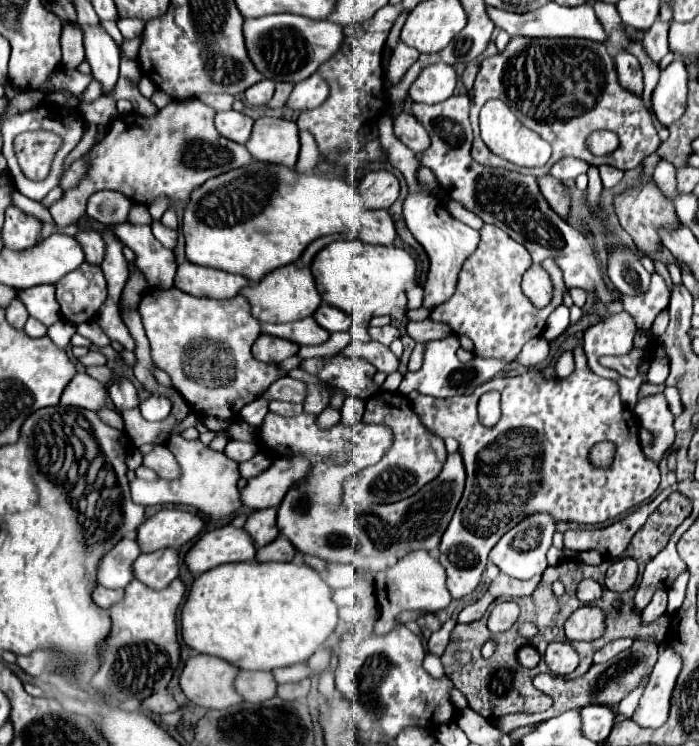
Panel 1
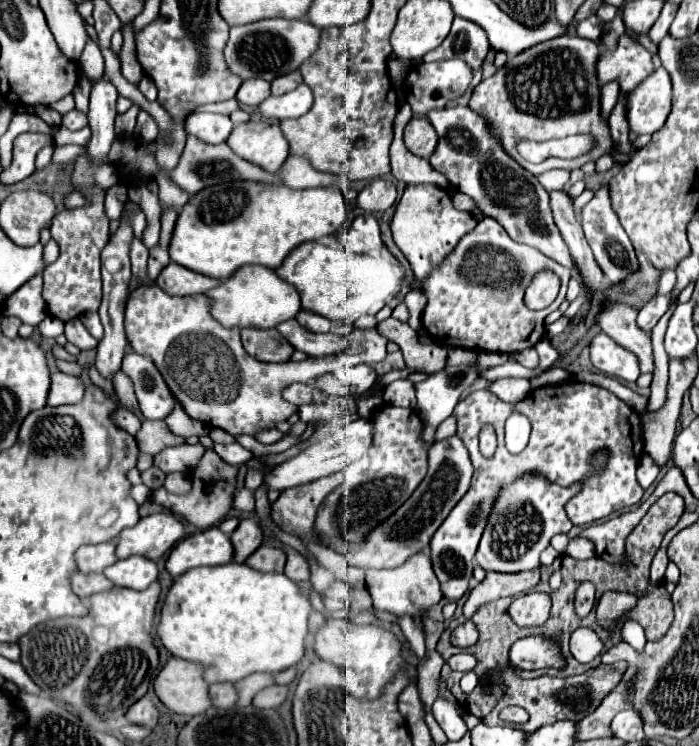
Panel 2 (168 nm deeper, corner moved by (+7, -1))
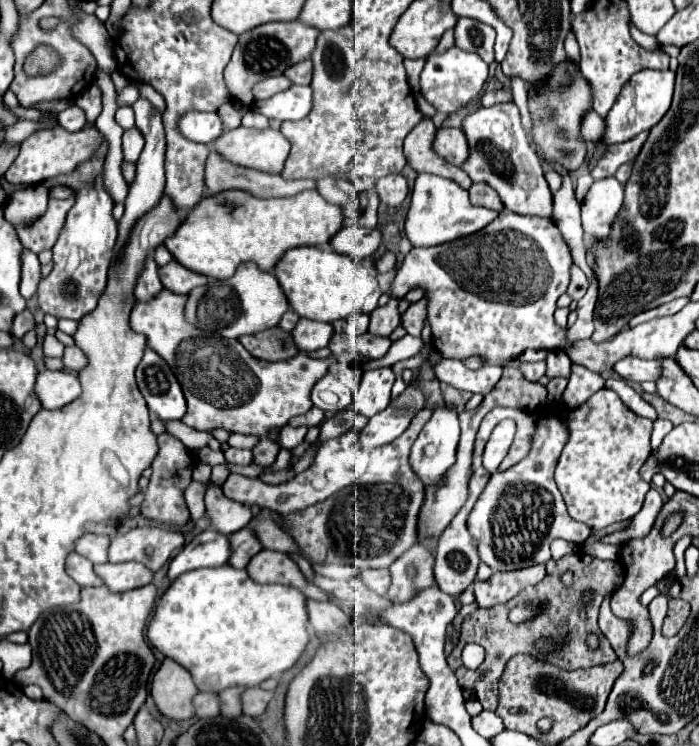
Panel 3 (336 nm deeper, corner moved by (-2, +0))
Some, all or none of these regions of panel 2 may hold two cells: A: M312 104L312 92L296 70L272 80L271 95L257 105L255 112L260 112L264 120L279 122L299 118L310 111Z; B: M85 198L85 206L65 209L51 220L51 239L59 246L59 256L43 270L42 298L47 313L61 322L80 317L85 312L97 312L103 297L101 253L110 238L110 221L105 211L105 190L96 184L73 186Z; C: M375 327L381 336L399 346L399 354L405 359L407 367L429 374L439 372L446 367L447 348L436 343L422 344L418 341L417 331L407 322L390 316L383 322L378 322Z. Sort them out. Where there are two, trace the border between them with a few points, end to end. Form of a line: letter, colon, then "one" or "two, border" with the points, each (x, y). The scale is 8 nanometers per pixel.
A: two, border (302, 83), (289, 91), (271, 95)
B: one
C: one

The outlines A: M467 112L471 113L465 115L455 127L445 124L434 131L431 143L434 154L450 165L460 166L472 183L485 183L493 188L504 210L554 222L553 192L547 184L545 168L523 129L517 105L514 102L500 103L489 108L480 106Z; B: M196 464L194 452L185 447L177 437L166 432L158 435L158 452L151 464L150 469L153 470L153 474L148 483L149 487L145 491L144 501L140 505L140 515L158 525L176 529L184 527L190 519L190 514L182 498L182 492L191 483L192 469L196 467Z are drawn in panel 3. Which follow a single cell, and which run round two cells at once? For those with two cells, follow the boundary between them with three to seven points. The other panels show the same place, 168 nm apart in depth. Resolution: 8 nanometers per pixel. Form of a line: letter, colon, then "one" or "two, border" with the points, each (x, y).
A: two, border (458, 124), (458, 127), (464, 134), (467, 147), (467, 154), (461, 165)
B: one

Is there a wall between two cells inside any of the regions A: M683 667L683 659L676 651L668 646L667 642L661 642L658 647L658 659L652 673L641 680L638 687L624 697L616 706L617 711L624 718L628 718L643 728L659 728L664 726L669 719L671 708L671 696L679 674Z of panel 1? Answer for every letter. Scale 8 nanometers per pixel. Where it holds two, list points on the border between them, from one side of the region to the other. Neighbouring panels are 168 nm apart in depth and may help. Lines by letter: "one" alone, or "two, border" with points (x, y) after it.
A: two, border (650, 674), (639, 697), (630, 719)

